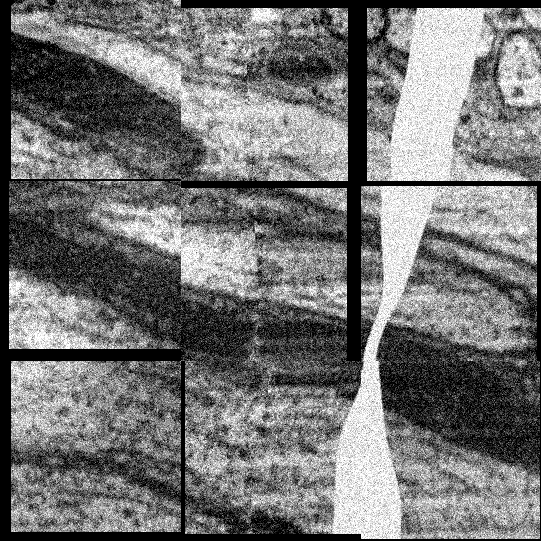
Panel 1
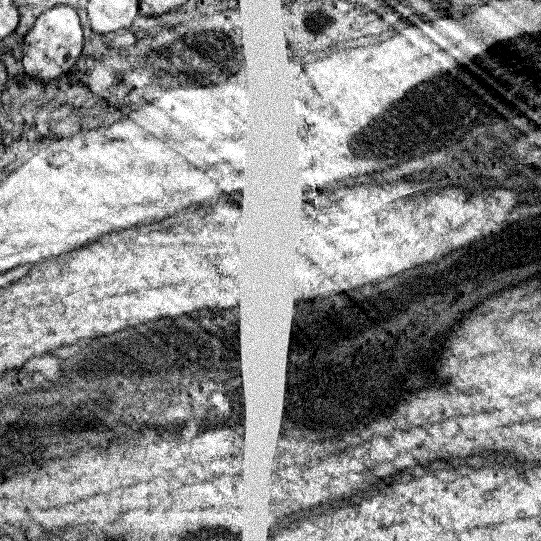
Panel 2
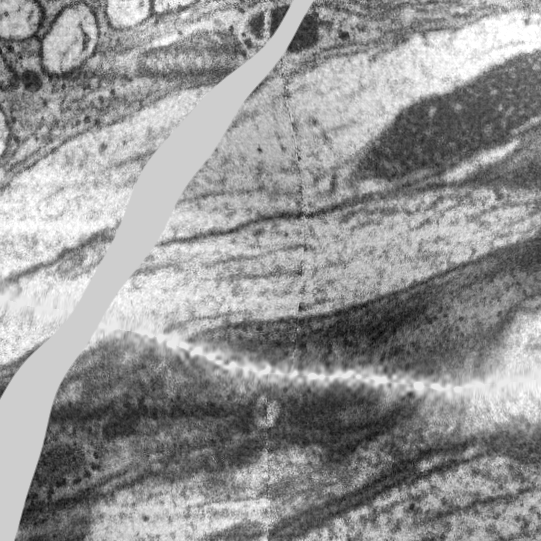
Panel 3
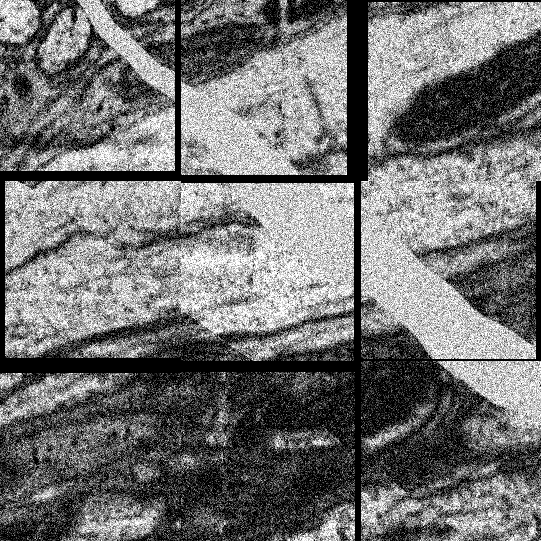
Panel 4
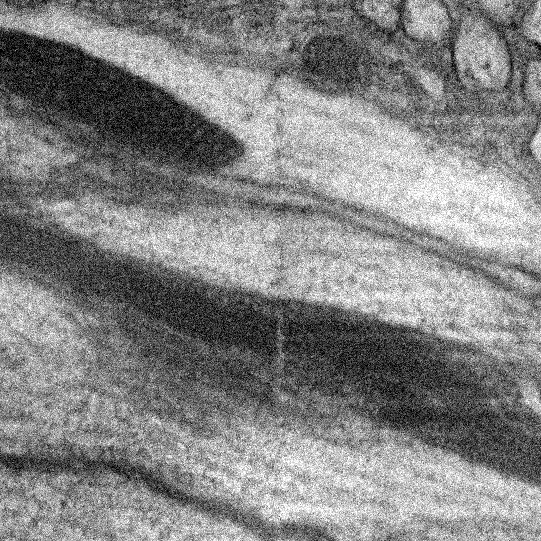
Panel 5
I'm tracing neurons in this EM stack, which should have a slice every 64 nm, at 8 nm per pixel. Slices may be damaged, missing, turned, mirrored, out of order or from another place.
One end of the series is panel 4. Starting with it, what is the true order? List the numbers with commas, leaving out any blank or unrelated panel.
4, 3, 2, 5, 1

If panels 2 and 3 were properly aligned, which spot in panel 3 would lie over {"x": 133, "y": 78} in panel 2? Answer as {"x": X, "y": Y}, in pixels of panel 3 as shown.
{"x": 142, "y": 80}

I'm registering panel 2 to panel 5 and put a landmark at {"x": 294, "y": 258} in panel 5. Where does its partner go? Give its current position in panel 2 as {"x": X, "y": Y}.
{"x": 206, "y": 264}

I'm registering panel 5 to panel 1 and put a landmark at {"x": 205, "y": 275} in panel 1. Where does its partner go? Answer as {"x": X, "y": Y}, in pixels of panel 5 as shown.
{"x": 235, "y": 269}

